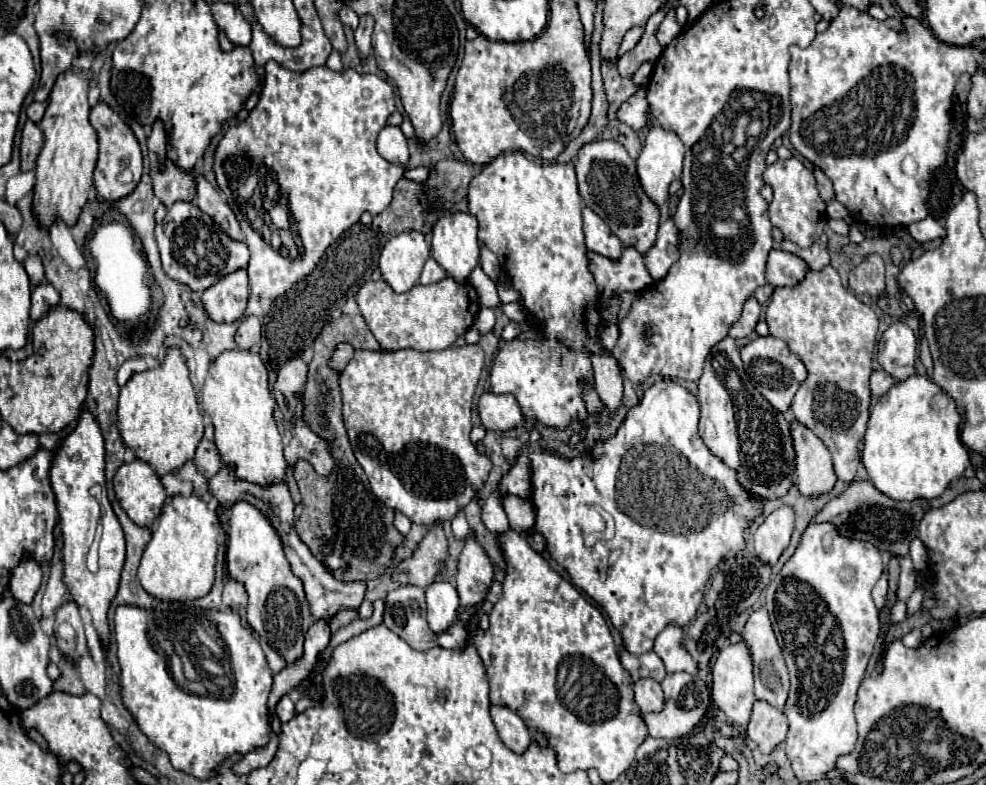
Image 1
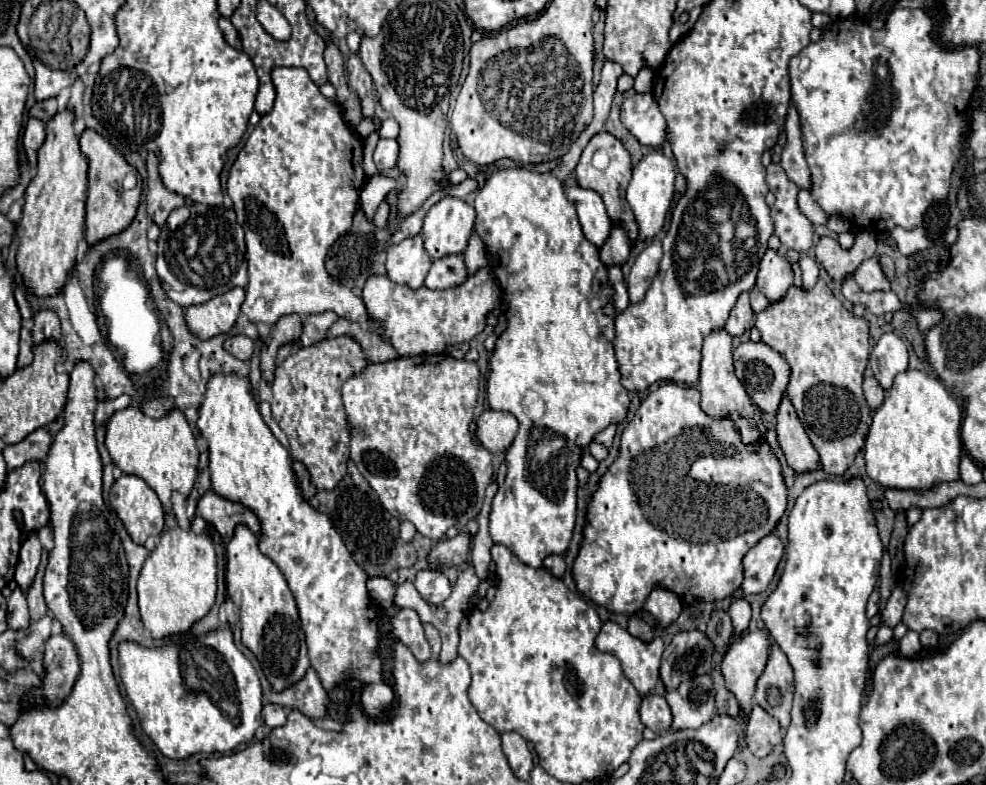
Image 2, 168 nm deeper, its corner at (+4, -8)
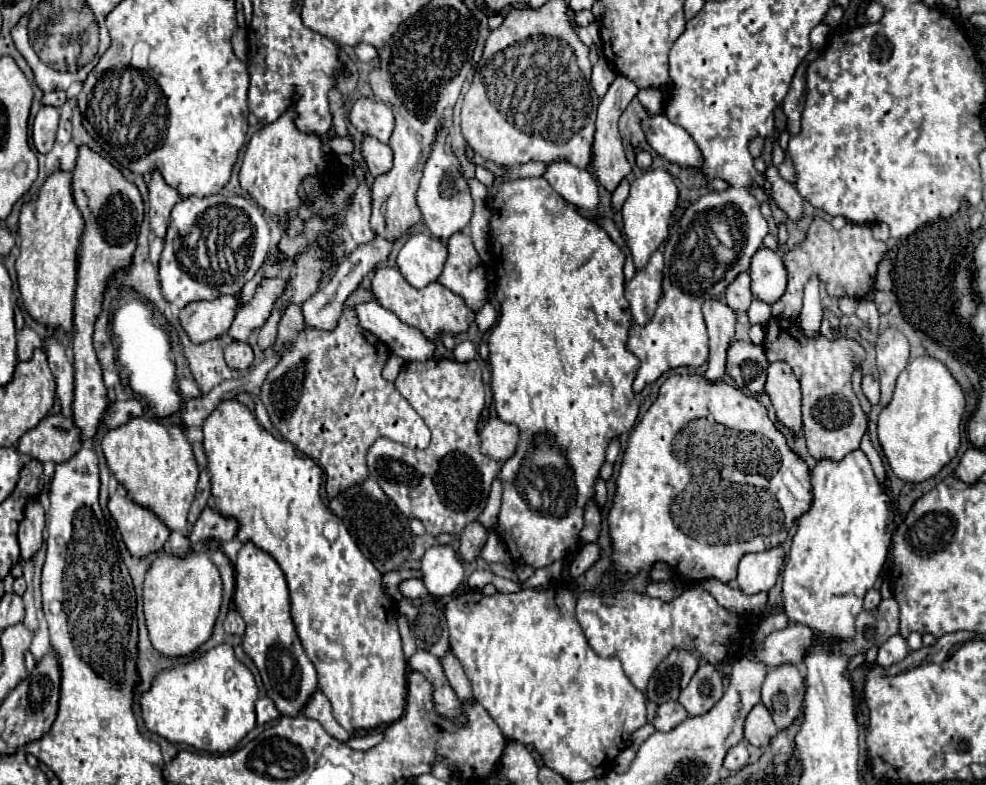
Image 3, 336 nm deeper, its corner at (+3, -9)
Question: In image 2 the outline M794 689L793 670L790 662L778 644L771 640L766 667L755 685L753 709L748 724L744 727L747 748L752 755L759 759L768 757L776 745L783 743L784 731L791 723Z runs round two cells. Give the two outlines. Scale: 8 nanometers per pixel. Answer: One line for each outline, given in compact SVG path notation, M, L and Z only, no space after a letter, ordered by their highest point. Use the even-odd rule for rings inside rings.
M771 640L769 656L753 693L753 703L775 717L783 731L791 723L794 693L793 670L786 654Z
M753 704L748 724L744 727L747 748L752 755L764 759L776 745L783 743L784 731L775 717L771 717L758 704Z

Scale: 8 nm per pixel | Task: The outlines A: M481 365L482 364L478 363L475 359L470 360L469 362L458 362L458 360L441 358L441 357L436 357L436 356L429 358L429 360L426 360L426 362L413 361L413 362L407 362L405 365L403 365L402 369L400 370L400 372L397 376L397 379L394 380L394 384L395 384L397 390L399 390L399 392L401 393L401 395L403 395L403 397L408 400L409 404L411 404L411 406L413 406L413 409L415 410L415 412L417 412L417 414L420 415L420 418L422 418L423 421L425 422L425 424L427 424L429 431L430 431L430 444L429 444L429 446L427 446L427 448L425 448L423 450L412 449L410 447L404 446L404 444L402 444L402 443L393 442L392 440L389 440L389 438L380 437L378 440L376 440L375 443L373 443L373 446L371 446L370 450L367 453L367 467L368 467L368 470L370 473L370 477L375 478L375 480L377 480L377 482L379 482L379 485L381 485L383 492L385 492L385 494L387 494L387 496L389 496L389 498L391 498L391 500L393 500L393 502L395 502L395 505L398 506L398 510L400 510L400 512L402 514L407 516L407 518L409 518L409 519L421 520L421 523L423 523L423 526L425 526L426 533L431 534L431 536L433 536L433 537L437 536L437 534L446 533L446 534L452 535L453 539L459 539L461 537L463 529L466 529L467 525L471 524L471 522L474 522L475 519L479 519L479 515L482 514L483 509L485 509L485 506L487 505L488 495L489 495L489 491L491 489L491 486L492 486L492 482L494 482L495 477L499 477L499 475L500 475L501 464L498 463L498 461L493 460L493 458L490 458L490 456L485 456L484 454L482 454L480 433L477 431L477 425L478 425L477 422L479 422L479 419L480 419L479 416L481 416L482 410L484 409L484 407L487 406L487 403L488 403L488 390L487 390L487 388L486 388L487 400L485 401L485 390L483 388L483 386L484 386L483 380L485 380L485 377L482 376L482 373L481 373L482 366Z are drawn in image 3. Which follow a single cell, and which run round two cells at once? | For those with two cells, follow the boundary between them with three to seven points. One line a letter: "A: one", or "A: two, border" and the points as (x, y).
A: one

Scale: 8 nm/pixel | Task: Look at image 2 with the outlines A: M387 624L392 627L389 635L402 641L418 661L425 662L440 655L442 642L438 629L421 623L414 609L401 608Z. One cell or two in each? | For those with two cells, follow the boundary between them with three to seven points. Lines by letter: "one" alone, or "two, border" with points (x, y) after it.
A: two, border (424, 625), (424, 636), (429, 644), (432, 656)

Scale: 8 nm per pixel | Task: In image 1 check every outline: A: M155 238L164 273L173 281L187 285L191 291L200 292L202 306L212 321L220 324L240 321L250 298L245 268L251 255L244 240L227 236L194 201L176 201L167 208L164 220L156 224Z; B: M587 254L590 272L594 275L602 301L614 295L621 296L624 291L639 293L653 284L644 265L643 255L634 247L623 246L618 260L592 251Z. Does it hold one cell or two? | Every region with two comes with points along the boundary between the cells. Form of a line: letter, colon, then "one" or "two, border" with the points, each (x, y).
A: two, border (244, 269), (238, 268), (229, 272), (209, 286), (202, 294)
B: one

